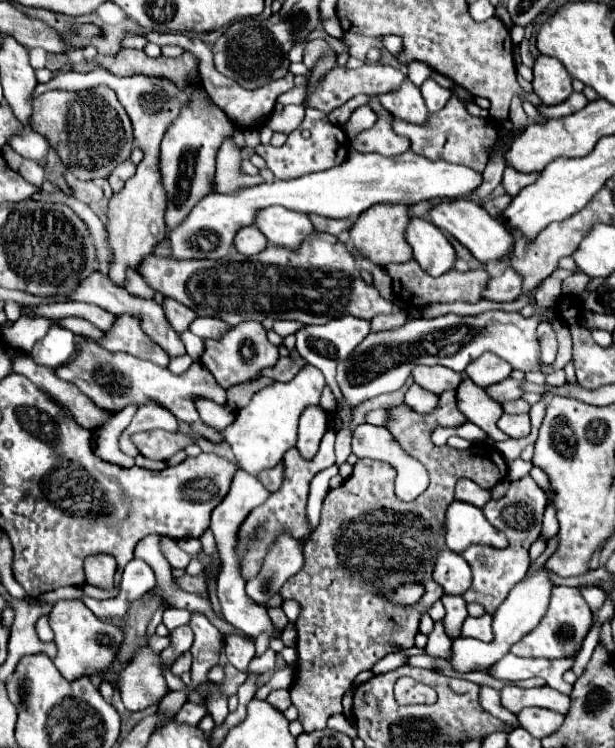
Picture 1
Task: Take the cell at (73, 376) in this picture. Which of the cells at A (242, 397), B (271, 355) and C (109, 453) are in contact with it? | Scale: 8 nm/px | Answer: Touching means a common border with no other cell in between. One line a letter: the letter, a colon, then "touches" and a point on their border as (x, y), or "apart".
A: touches (225, 397)
B: touches (212, 375)
C: touches (126, 406)

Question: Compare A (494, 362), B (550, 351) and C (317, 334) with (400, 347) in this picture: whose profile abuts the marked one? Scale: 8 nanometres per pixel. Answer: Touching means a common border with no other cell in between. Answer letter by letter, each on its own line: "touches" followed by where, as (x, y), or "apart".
A: touches (494, 354)
B: touches (538, 341)
C: touches (344, 360)

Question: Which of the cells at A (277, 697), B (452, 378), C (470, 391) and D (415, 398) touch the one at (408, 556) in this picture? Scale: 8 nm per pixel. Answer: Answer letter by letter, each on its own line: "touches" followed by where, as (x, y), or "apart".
A: touches (290, 697)
B: touches (447, 390)
C: touches (458, 407)
D: touches (417, 412)

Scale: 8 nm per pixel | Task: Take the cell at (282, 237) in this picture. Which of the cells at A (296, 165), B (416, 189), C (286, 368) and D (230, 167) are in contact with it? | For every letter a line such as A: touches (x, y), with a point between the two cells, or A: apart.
A: apart
B: touches (280, 206)
C: apart
D: apart

